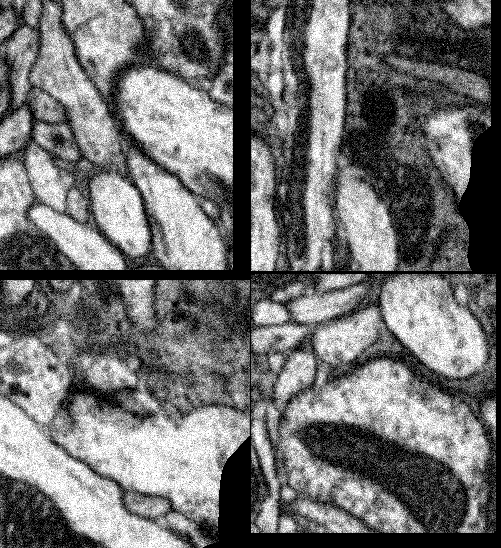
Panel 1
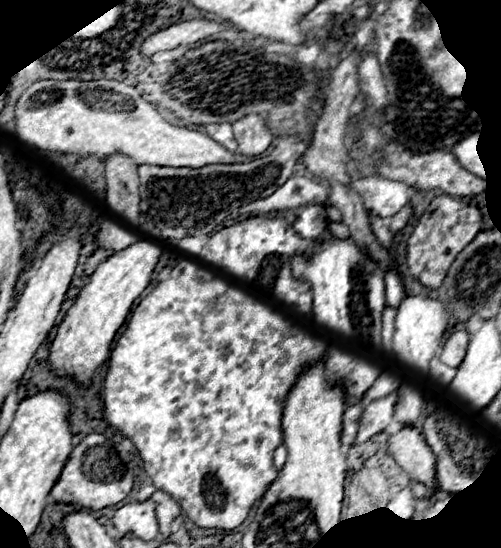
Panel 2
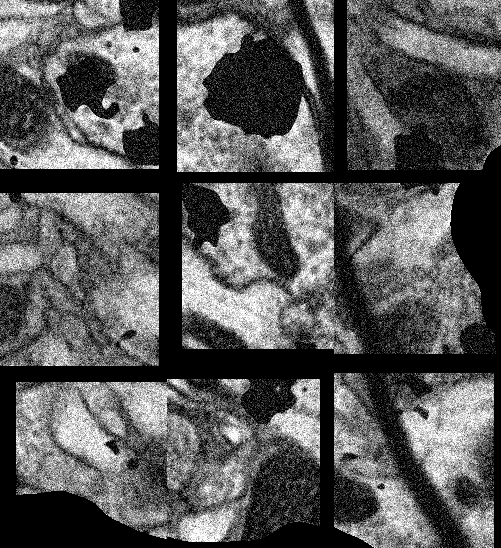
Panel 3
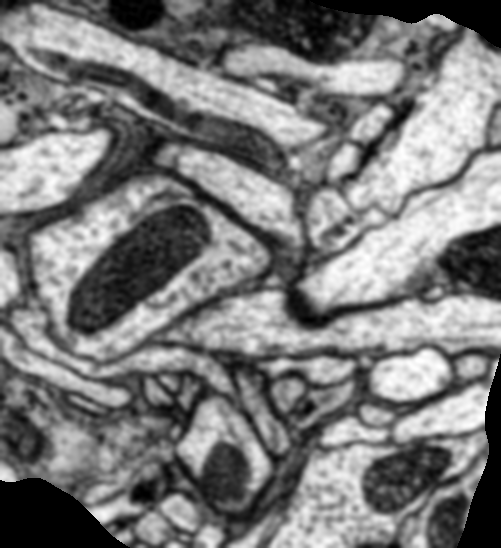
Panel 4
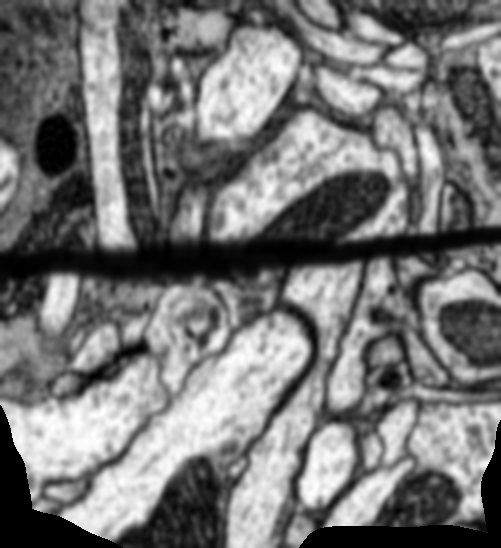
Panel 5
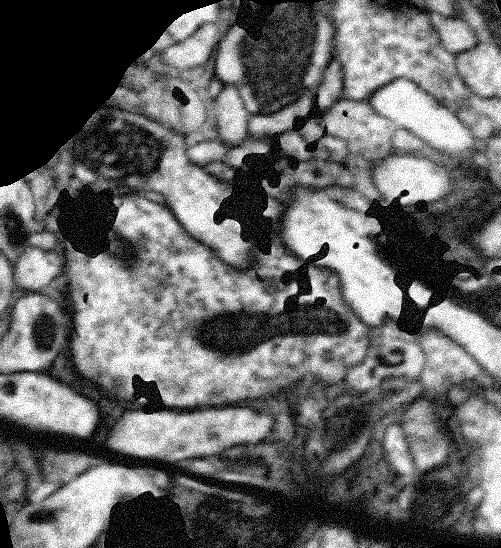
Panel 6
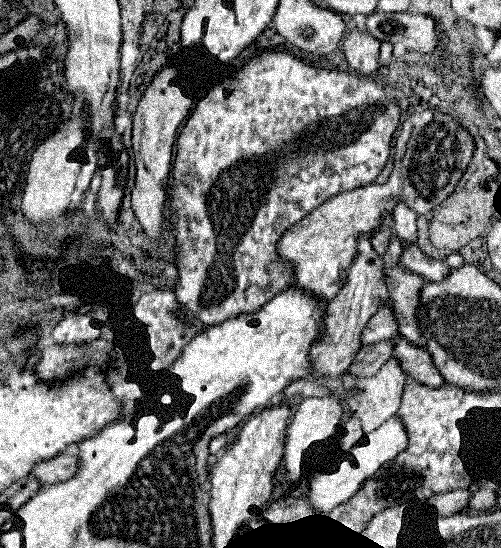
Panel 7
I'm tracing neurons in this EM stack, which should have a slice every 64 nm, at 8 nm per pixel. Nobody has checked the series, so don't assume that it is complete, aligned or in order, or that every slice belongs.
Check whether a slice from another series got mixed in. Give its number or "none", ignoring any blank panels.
none

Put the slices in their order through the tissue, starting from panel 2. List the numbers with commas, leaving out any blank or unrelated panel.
2, 3, 6, 7, 1, 5, 4

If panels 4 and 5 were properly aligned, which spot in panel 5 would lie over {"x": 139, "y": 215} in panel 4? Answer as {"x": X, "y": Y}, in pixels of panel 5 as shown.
{"x": 254, "y": 229}

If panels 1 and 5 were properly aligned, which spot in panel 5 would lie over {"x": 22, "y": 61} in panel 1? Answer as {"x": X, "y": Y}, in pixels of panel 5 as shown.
{"x": 419, "y": 293}

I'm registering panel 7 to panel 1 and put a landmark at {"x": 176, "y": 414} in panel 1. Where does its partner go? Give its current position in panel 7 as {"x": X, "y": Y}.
{"x": 11, "y": 382}

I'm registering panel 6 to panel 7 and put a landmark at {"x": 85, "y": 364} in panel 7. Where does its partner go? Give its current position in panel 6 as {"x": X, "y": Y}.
{"x": 432, "y": 426}

